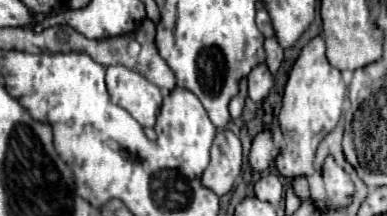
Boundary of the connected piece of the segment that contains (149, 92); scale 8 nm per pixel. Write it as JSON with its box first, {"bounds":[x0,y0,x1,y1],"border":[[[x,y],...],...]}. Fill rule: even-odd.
{"bounds":[106,65,162,127],"border":[[[114,65],[106,69],[106,89],[110,99],[124,107],[142,127],[154,127],[162,105],[162,93],[154,83],[140,73]]]}

